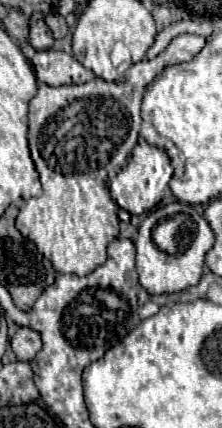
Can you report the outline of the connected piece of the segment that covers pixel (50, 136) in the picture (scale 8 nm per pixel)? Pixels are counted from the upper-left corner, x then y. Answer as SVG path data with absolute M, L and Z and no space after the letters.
M178 35L156 59L134 63L124 73L122 83L92 79L82 85L60 85L60 87L50 87L44 83L38 85L38 95L30 101L28 141L34 165L40 173L44 193L40 197L26 201L20 207L20 213L16 217L16 227L24 237L34 241L38 251L52 261L58 273L74 273L82 277L92 273L98 265L106 261L106 247L118 237L118 223L120 223L116 215L118 205L108 191L106 163L110 161L110 151L114 147L134 149L142 121L140 119L142 93L146 85L158 75L158 69L162 69L162 65L170 65L176 61L190 61L190 57L194 57L194 53L198 53L198 49L202 49L204 45L206 38L200 35Z

